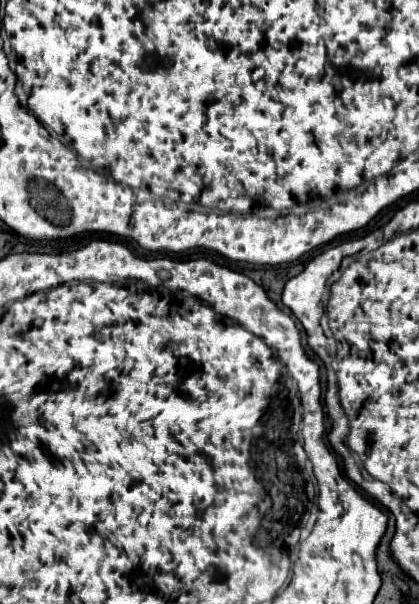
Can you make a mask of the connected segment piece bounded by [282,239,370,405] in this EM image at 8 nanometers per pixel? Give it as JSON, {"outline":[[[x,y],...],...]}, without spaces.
{"outline":[[[368,239],[346,241],[342,243],[342,245],[338,245],[338,247],[332,247],[332,249],[324,251],[324,253],[320,253],[318,257],[314,257],[314,259],[306,265],[306,269],[304,269],[300,275],[292,277],[292,279],[286,283],[284,293],[282,293],[282,303],[284,303],[286,307],[290,307],[290,311],[300,319],[300,323],[302,323],[306,335],[308,335],[308,345],[314,349],[314,353],[324,361],[324,365],[326,365],[326,369],[328,369],[326,405],[332,405],[334,401],[338,401],[338,385],[336,385],[336,381],[334,381],[334,357],[332,357],[332,353],[330,353],[330,349],[328,349],[330,339],[326,337],[326,333],[322,331],[322,325],[320,325],[322,315],[324,315],[324,301],[328,301],[328,297],[330,297],[328,285],[332,285],[332,273],[340,269],[342,259],[348,257],[348,255],[360,253],[360,251],[362,251],[364,247],[368,247],[368,245],[370,245]]]}

